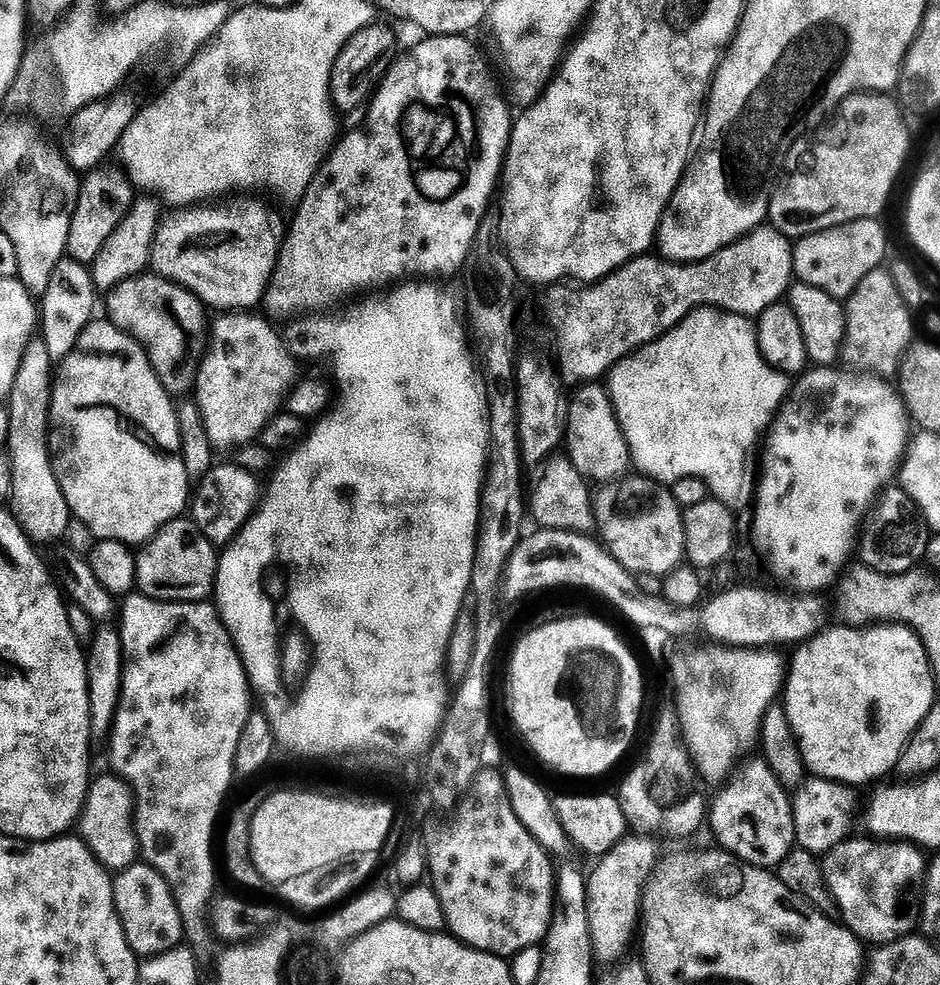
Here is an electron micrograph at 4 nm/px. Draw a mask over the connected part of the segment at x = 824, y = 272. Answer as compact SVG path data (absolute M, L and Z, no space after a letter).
M879 219L852 220L848 224L835 224L832 228L822 228L819 232L812 232L808 236L801 236L795 241L792 249L792 271L795 279L802 284L809 284L823 292L837 298L851 296L855 288L860 285L866 274L877 271L888 252L888 236L880 225Z

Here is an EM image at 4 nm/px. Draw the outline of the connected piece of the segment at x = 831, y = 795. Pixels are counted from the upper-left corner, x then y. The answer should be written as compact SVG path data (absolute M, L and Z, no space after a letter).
M805 779L791 797L796 844L820 858L849 839L856 824L856 792L855 787L834 780Z

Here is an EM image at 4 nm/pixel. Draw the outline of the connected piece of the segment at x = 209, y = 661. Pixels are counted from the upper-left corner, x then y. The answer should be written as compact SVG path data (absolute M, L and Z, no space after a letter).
M129 594L123 597L122 607L118 612L118 621L120 620L120 629L118 629L118 635L120 637L121 644L124 645L124 677L120 683L120 701L116 707L116 717L112 723L112 730L110 733L110 741L112 740L112 764L117 775L124 777L128 781L128 784L132 788L132 795L134 797L134 815L136 818L136 843L138 845L138 852L141 857L147 863L151 864L156 869L158 874L162 874L162 878L170 886L170 890L174 894L176 899L176 905L178 906L178 914L182 918L182 926L184 927L184 940L187 947L191 948L193 953L201 954L200 952L208 952L214 945L214 933L210 923L210 905L213 903L214 895L212 891L216 888L216 868L218 872L218 864L212 861L212 831L216 828L216 819L220 816L220 807L224 804L224 795L228 792L228 783L234 779L233 771L233 750L236 750L241 744L242 737L245 735L246 729L249 723L249 717L253 715L254 709L252 709L252 696L254 697L254 689L248 682L248 672L244 669L244 664L240 660L240 653L236 651L236 645L232 642L232 636L224 627L224 622L220 618L219 611L212 602L173 602L170 600L151 600L150 597L143 594Z

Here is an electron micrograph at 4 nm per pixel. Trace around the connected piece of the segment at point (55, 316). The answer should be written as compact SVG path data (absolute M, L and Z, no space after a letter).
M71 258L59 260L50 274L46 290L39 301L38 324L42 329L44 345L50 350L53 361L63 361L75 347L81 333L93 321L92 311L96 308L96 288L92 285L92 276L88 271L89 269L79 260Z

